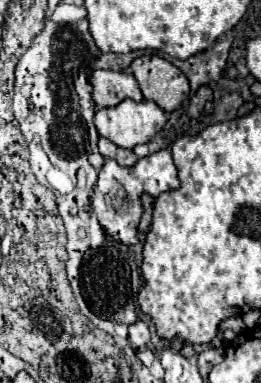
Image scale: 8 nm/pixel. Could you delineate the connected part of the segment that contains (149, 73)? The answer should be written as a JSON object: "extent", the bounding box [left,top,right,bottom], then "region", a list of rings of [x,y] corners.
{"extent":[130,54,188,112],"region":[[[144,54],[130,64],[144,100],[156,102],[162,110],[174,112],[188,96],[188,78],[158,54]]]}

